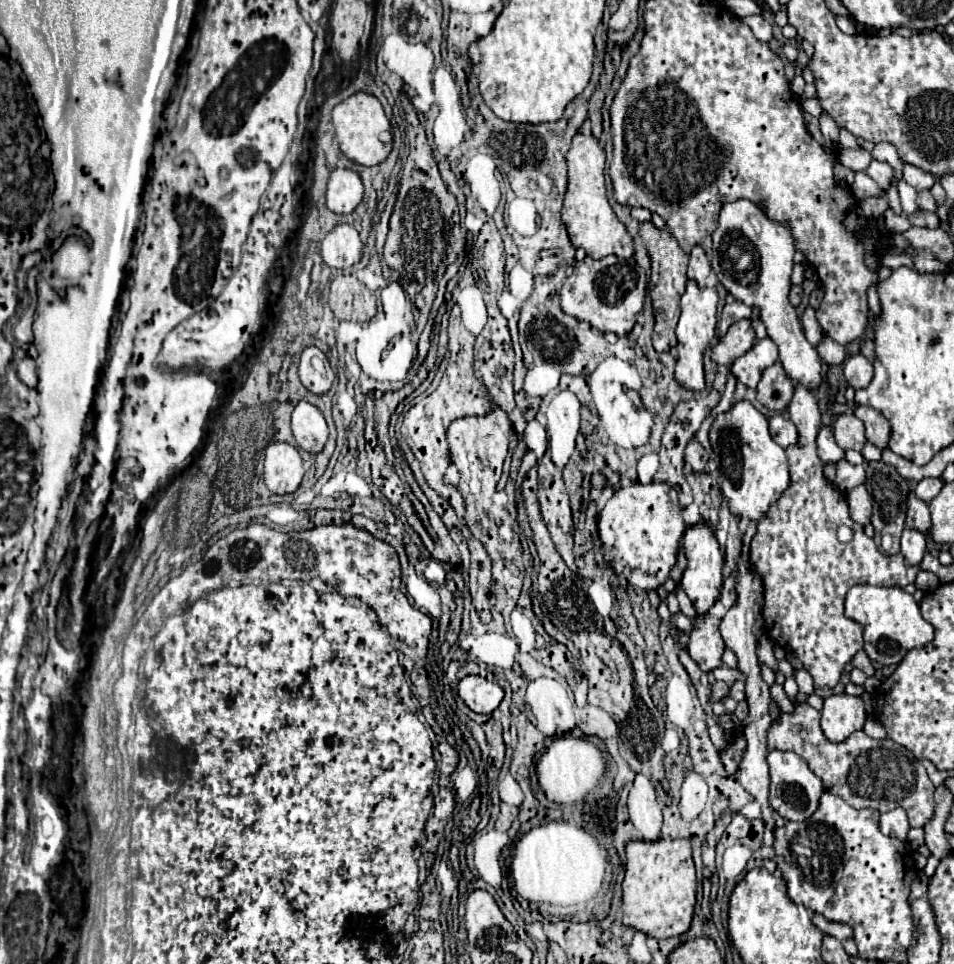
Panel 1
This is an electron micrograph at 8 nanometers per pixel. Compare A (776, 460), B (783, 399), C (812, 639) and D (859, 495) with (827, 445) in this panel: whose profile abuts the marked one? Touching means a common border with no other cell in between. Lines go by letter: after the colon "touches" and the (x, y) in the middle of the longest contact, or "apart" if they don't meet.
A: apart
B: apart
C: touches (816, 446)
D: apart

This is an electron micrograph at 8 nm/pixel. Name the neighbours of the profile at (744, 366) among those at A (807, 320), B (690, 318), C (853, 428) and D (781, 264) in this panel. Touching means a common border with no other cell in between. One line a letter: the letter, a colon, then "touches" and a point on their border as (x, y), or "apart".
A: apart
B: apart
C: apart
D: touches (776, 346)

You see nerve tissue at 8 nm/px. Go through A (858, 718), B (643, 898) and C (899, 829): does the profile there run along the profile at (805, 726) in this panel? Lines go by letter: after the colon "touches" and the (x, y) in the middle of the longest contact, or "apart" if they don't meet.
A: touches (827, 738)
B: apart
C: touches (903, 809)

